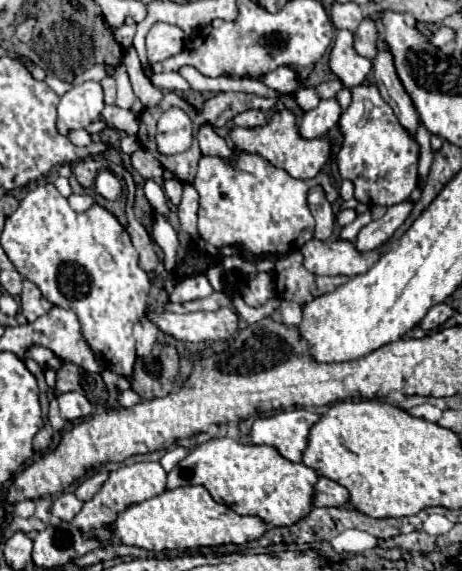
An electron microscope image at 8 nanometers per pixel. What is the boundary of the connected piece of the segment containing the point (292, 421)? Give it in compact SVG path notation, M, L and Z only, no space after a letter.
M304 408L260 416L254 420L250 438L252 444L274 446L286 460L300 462L308 442L308 430L316 420L318 414L312 414Z

